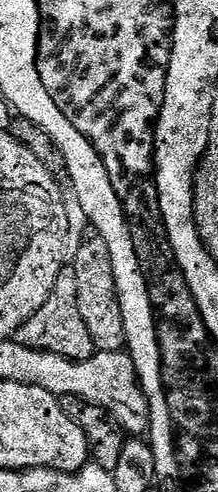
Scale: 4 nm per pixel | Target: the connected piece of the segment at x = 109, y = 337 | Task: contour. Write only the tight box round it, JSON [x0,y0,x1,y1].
[73,238,125,352]

